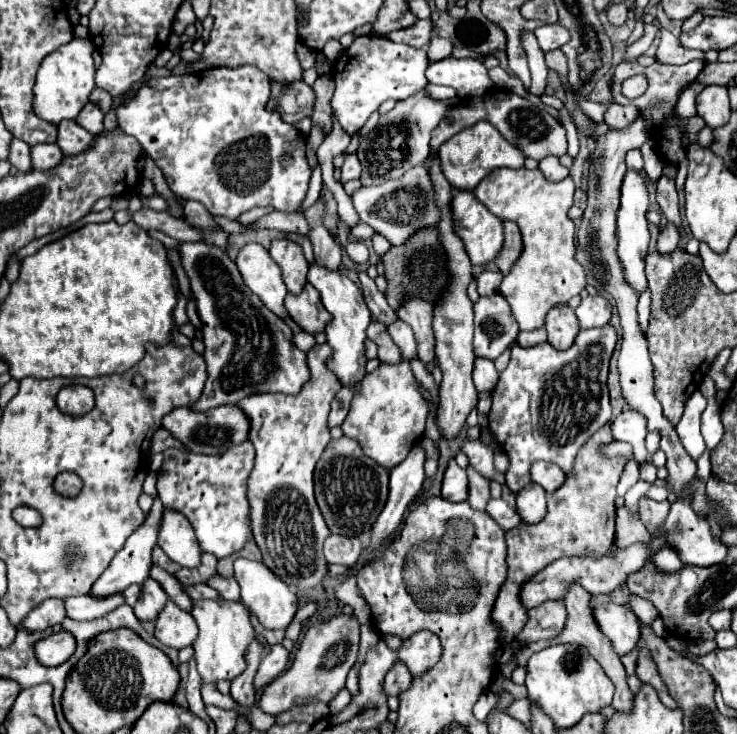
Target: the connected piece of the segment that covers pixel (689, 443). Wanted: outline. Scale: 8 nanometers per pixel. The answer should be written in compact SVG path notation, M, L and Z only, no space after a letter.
M695 390L693 396L687 400L681 422L677 424L681 444L691 454L693 460L697 460L699 454L703 454L703 448L705 448L705 442L703 442L703 436L701 436L701 430L699 430L699 422L701 422L701 414L703 414L705 406L707 406L705 396L699 390Z

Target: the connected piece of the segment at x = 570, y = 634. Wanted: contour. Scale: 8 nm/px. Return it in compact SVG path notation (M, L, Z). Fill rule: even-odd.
M571 584L567 588L567 594L561 598L563 604L565 604L565 610L567 610L567 624L563 628L563 632L557 636L557 638L551 638L547 641L537 641L523 646L516 654L513 655L513 659L517 662L518 666L526 666L529 658L536 652L539 652L547 646L554 644L565 644L565 642L573 642L573 644L581 644L587 648L587 652L601 664L601 668L605 670L605 674L611 678L611 682L615 684L615 696L613 696L613 708L615 710L631 710L631 690L627 688L627 674L625 674L625 668L619 660L619 656L615 654L611 642L607 642L607 638L601 634L601 630L597 628L595 620L593 620L593 612L591 612L591 606L589 606L589 598L591 594L579 586L579 584Z

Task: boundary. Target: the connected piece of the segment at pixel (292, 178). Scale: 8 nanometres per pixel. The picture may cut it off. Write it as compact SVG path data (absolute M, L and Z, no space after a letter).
M221 66L197 74L151 78L135 98L119 104L115 114L119 126L135 136L143 150L161 168L175 196L201 202L213 216L237 220L239 214L255 206L289 204L289 212L297 212L309 190L311 166L305 156L305 142L295 126L285 124L279 114L265 108L269 96L269 76L255 70L255 66Z

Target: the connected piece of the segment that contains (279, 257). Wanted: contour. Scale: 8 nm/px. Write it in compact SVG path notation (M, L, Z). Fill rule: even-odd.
M281 238L271 242L269 254L279 264L289 294L299 294L307 284L307 260L301 252L301 246Z

